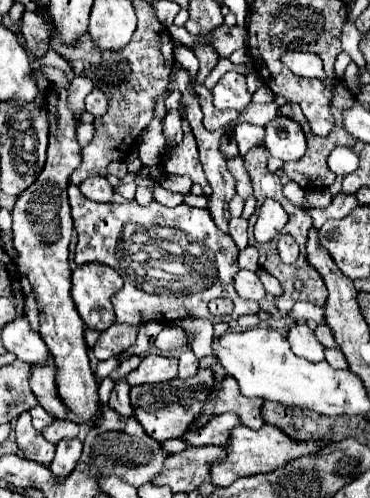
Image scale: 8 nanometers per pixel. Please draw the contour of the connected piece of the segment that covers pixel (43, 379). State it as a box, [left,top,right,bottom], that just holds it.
[29,361,67,419]

